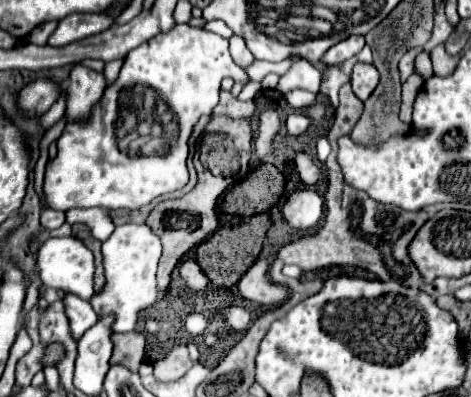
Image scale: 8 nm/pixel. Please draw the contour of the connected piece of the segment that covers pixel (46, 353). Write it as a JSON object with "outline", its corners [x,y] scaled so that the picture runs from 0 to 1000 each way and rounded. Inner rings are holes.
{"outline":[[[125,866],[96,872],[96,882],[91,882],[91,902],[87,902],[91,927],[96,927],[96,922],[117,922],[117,912],[130,912],[130,897],[138,897],[138,882],[134,882]]]}

